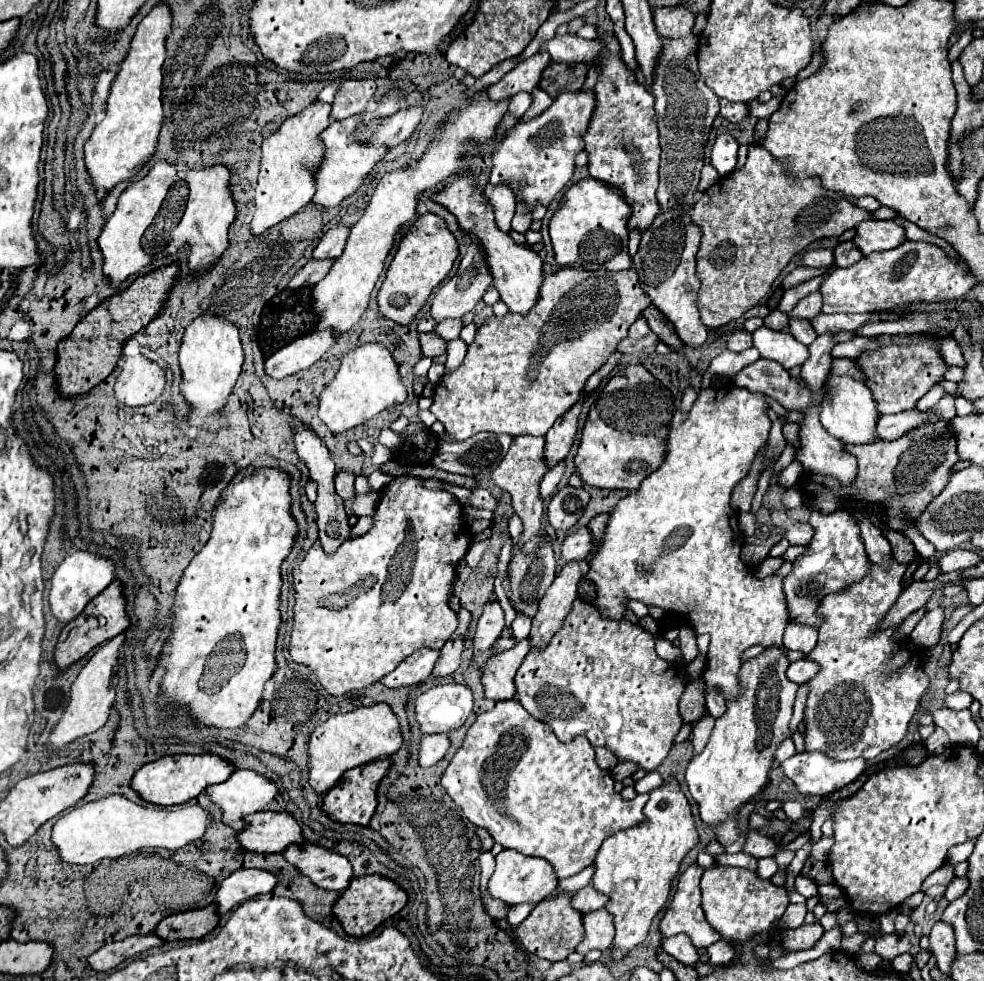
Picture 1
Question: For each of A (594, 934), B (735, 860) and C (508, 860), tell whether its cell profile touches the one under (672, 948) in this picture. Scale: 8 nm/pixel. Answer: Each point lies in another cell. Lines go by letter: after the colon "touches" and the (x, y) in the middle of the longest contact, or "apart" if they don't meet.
A: apart
B: apart
C: apart

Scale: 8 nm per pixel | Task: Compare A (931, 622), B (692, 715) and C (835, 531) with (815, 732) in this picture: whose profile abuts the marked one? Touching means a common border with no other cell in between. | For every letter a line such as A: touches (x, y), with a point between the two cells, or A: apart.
A: touches (915, 645)
B: apart
C: touches (838, 592)

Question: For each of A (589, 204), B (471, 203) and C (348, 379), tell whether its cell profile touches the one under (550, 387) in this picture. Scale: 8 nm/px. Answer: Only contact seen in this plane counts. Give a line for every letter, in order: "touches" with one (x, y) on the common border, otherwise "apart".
A: touches (595, 269)
B: touches (533, 305)
C: apart

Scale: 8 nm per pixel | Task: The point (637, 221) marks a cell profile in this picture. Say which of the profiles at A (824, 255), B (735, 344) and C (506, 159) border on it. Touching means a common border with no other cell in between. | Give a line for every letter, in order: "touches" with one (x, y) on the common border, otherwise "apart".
A: apart
B: apart
C: touches (589, 120)

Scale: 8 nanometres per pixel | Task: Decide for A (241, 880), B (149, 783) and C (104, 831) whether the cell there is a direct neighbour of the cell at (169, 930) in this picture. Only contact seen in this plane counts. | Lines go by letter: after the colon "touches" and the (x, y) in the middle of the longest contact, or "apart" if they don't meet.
A: touches (216, 910)
B: apart
C: apart

